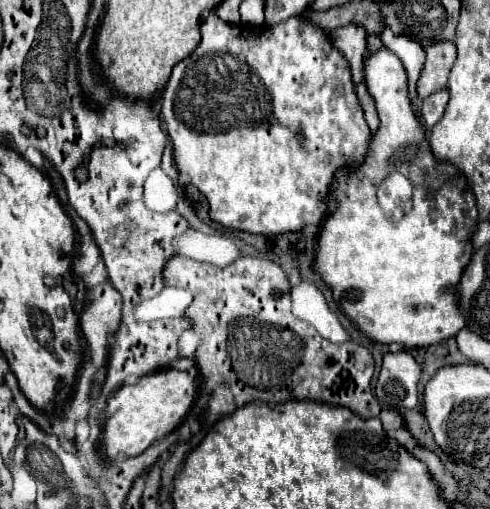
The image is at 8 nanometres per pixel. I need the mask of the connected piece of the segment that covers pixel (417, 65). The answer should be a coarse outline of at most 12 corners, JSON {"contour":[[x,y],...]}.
{"contour":[[383,30],[381,42],[405,64],[411,105],[420,122],[416,84],[425,50],[413,38]]}

